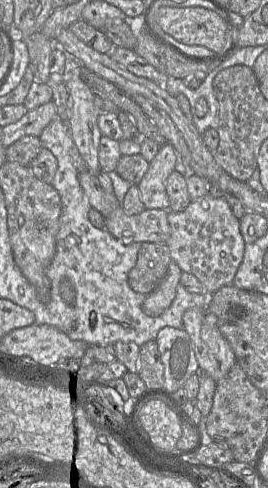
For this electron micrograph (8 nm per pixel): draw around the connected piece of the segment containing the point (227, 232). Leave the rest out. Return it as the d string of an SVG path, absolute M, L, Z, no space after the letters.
M211 192L193 200L182 212L169 212L171 234L166 242L170 256L183 272L194 275L213 294L232 284L241 265L246 243L240 232L240 220L235 217L229 204Z

